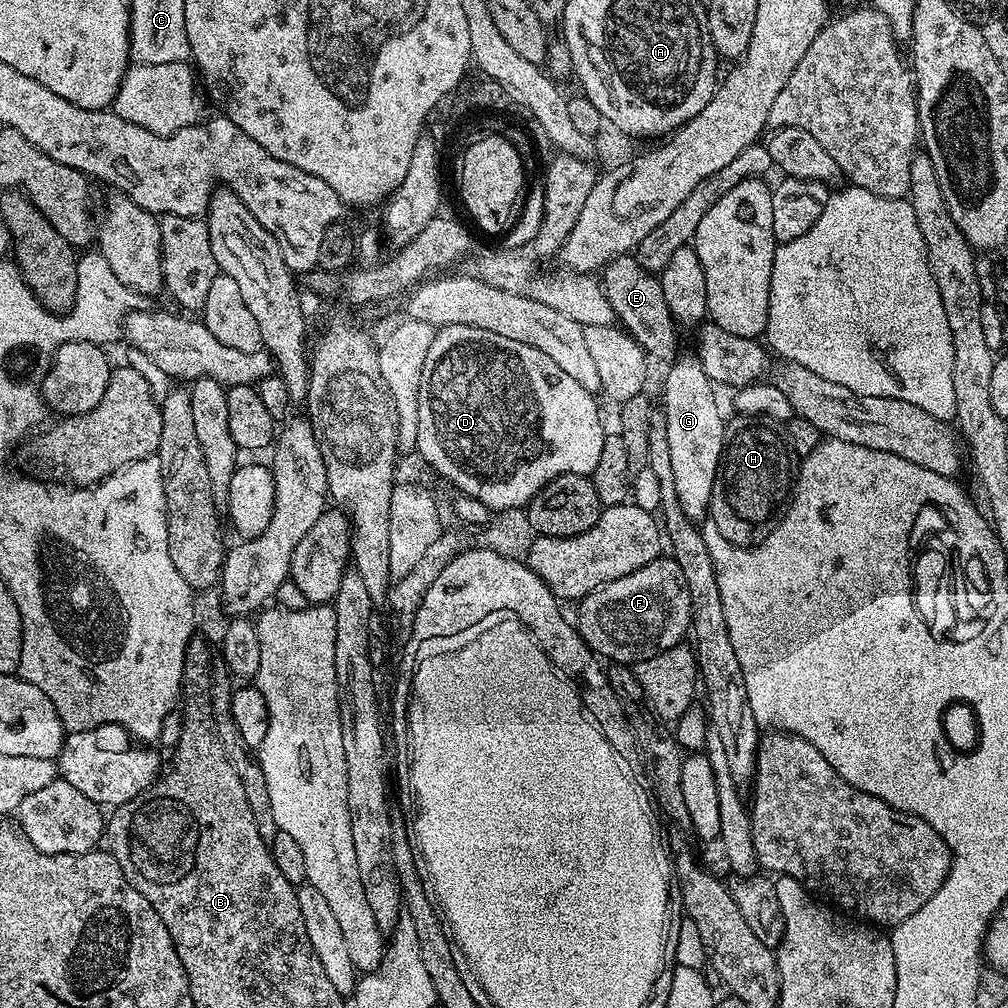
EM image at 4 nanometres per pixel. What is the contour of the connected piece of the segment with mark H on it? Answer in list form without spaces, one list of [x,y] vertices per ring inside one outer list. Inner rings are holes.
[[[736,414],[724,425],[724,453],[714,478],[708,516],[722,538],[739,548],[761,544],[777,528],[790,504],[798,480],[798,457],[789,437],[775,423],[758,416]]]

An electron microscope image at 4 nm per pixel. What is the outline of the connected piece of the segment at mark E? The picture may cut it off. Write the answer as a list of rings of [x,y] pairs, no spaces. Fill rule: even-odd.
[[[635,255],[617,256],[609,264],[605,264],[602,269],[602,283],[619,327],[629,332],[649,357],[668,356],[675,350],[678,325],[670,314],[670,306],[666,306],[662,286],[659,279],[647,272],[636,260]]]

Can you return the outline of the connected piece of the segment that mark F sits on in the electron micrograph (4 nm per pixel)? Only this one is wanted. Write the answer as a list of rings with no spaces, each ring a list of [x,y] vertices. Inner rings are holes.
[[[657,558],[642,566],[642,570],[626,574],[626,578],[603,584],[598,590],[586,594],[577,608],[580,609],[574,615],[574,623],[580,630],[580,637],[588,643],[593,653],[605,661],[629,666],[635,665],[637,660],[645,660],[668,648],[677,647],[683,641],[680,639],[687,637],[692,627],[692,603],[686,574],[682,574],[682,566],[671,558]]]

